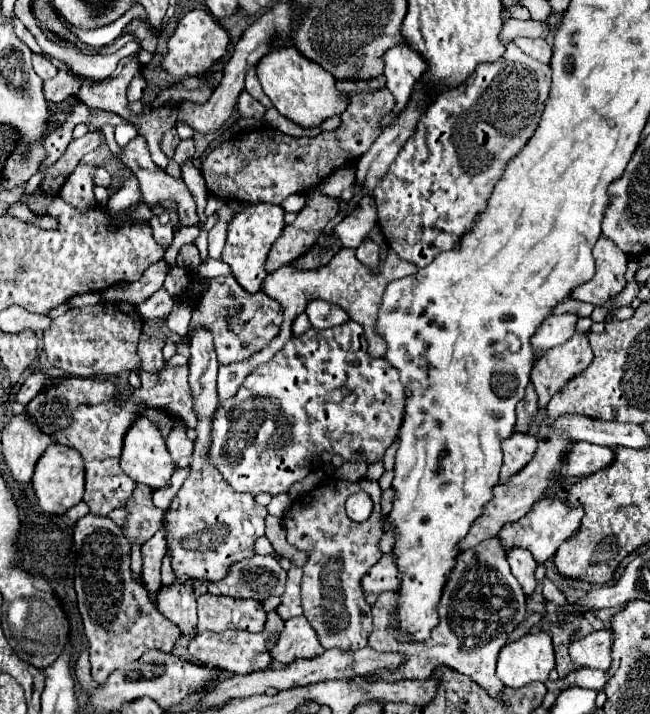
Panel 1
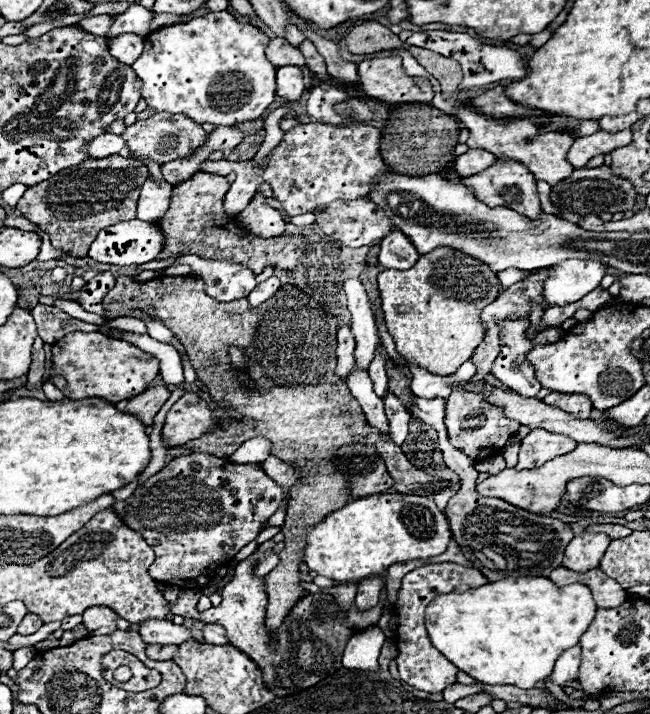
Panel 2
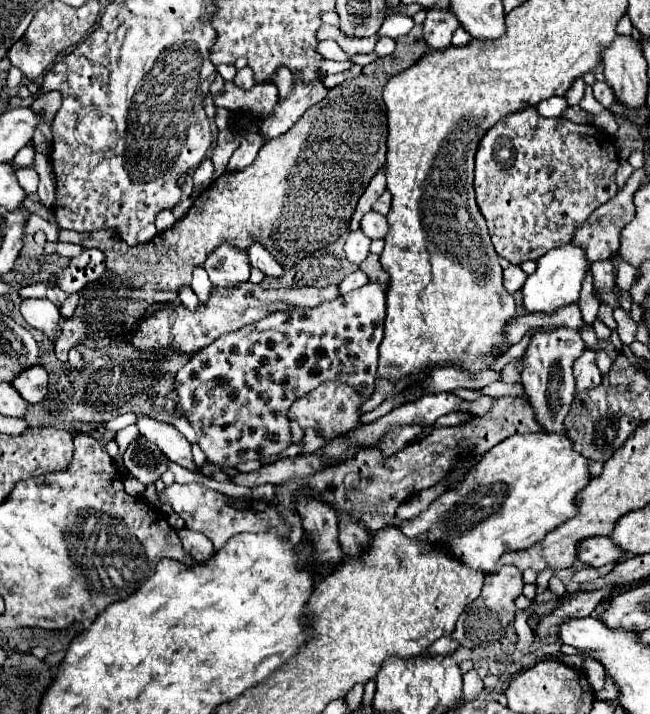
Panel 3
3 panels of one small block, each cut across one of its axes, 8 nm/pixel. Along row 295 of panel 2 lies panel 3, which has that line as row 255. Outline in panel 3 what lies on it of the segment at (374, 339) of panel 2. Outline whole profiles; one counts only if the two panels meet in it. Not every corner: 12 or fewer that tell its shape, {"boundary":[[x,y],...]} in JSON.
{"boundary":[[360,228],[346,236],[346,258],[360,264],[370,240]]}

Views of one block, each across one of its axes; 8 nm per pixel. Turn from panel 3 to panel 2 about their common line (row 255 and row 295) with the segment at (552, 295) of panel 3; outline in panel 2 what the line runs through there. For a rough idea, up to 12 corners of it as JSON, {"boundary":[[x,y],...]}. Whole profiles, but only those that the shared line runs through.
{"boundary":[[564,260],[550,270],[550,306],[578,302],[606,276],[596,260]]}

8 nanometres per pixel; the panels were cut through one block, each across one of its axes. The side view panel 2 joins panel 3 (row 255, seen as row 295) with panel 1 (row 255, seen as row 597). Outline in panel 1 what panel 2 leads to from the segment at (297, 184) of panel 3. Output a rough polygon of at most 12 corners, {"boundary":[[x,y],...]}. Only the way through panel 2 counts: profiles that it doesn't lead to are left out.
{"boundary":[[318,188],[274,242],[266,272],[306,254],[338,214]]}

